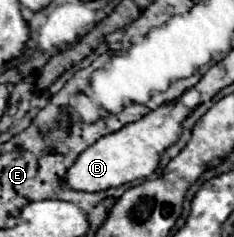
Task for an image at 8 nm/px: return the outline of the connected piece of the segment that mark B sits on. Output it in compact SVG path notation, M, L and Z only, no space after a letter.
M179 101L173 104L162 104L156 110L148 112L138 122L126 124L118 132L100 138L96 144L86 148L76 158L76 162L66 170L66 176L62 178L62 186L70 190L82 190L82 192L100 192L112 186L128 184L136 178L150 176L158 168L160 154L178 140L180 122L183 122L191 112L191 109Z

